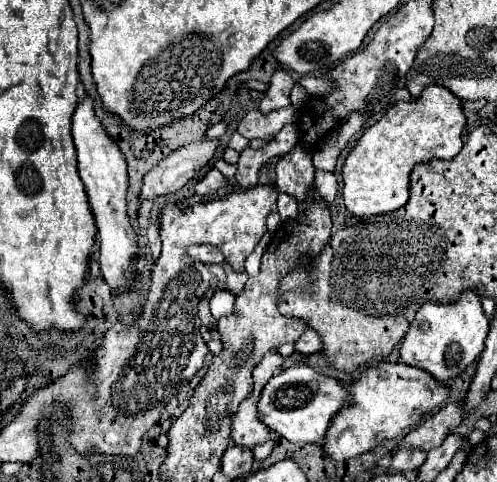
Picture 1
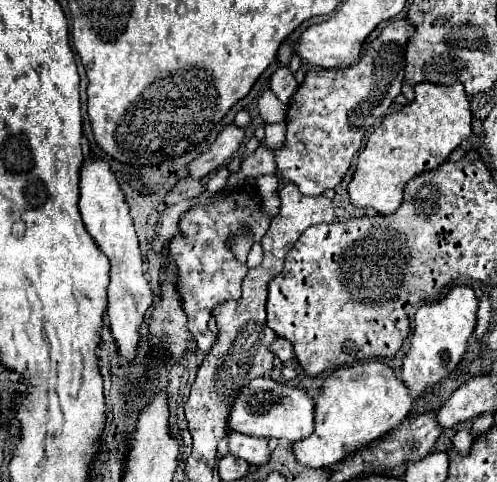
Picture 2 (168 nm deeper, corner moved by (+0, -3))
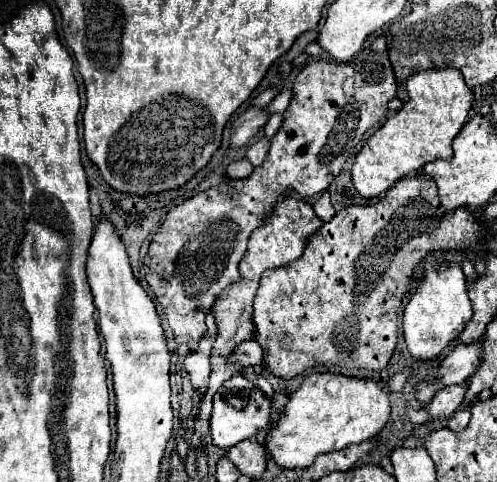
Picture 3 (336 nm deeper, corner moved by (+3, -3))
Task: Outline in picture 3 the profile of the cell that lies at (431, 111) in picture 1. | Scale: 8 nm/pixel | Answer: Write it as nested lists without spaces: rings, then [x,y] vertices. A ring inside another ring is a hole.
[[[455,68],[415,72],[407,80],[409,102],[383,122],[383,126],[365,142],[353,162],[353,184],[363,198],[385,194],[397,180],[417,174],[423,164],[437,158],[451,158],[451,142],[463,128],[473,102],[471,88]]]

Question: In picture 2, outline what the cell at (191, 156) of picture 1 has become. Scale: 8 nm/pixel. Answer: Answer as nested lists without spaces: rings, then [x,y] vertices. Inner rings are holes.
[[[226,126],[218,136],[216,140],[208,146],[206,152],[202,152],[198,158],[194,158],[188,166],[186,166],[186,172],[190,178],[194,180],[200,180],[204,178],[206,174],[214,172],[216,168],[220,168],[224,162],[230,160],[230,156],[240,148],[240,142],[244,138],[244,130],[242,128],[236,128],[236,126]]]

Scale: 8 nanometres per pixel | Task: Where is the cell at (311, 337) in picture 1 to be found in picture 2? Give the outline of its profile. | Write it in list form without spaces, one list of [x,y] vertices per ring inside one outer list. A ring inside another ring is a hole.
[[[278,338],[278,340],[272,344],[272,352],[274,352],[282,362],[290,362],[290,360],[296,358],[292,342],[288,342],[286,338]]]

